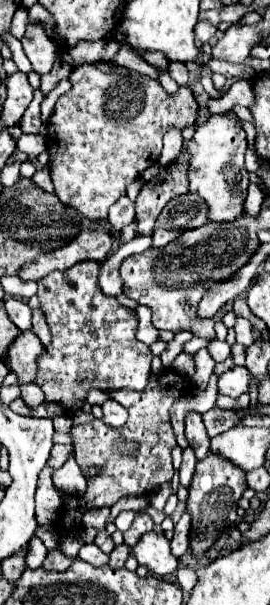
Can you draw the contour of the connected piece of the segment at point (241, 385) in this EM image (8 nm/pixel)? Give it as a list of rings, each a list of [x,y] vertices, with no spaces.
[[[231,367],[229,371],[225,371],[223,375],[219,375],[219,395],[229,395],[229,397],[239,397],[243,393],[247,393],[249,387],[249,375],[247,375],[247,367]]]

